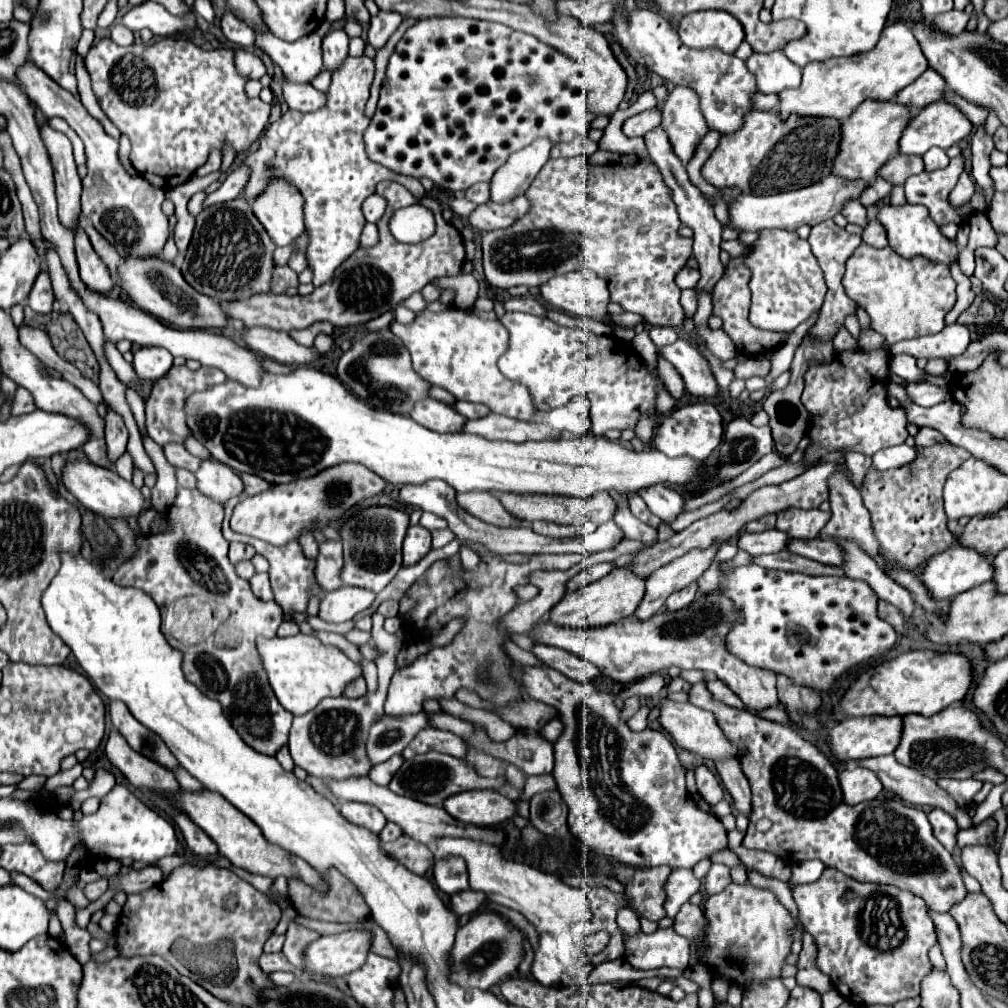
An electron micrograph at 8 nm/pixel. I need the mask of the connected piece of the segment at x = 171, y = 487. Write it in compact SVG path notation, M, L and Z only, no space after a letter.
M145 438L143 444L157 470L157 484L151 490L151 508L155 508L157 512L165 512L171 508L179 488L175 478L175 468L165 460L163 448L159 444L155 444L151 438Z

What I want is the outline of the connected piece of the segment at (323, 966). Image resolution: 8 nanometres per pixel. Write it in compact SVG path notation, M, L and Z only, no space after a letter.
M347 930L341 934L321 936L305 950L305 966L321 976L343 978L365 964L373 942L369 930Z

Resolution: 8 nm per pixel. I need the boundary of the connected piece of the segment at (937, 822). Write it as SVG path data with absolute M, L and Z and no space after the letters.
M933 808L929 812L929 822L933 826L935 838L951 852L955 848L955 834L959 832L959 826L953 820L953 816L949 816L947 812L943 812L941 808Z

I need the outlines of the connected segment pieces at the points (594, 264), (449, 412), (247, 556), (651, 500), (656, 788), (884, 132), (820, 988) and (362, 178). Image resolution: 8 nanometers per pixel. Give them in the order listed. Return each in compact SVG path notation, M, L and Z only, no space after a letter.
M585 156L549 160L537 174L529 190L529 212L503 230L491 230L481 234L483 268L485 278L493 288L507 290L511 286L539 286L557 274L565 274L579 268L589 268L609 282L611 302L617 302L625 312L641 314L651 326L681 326L683 308L679 304L681 290L675 284L675 276L681 266L693 254L693 238L679 234L681 220L673 204L673 192L661 180L657 166L639 160L633 168L627 164L593 164Z
M425 398L415 404L409 414L417 424L435 432L459 432L465 426L465 416L461 416L453 406L443 404L433 398Z
M233 542L229 546L229 560L235 564L239 560L251 560L255 556L255 548L249 544L241 544L241 542Z
M663 484L641 490L639 496L645 500L649 510L655 516L659 516L663 522L673 522L683 512L685 506L685 498L677 490L665 488Z
M521 666L521 684L525 688L525 692L531 696L531 698L537 698L549 706L553 706L557 712L559 712L559 718L563 722L563 732L561 736L553 742L553 752L555 752L555 768L553 768L553 778L557 782L557 790L561 792L567 808L569 808L569 816L567 816L567 824L569 824L569 830L597 856L605 856L613 862L619 862L619 864L625 864L625 866L637 866L637 868L651 868L651 866L661 866L661 864L667 864L671 868L693 868L699 860L703 858L709 858L711 854L719 852L719 850L725 850L727 848L727 832L723 828L723 824L719 822L717 816L713 816L711 812L703 812L699 810L699 806L695 804L693 796L687 792L685 788L685 768L679 764L679 758L677 758L677 752L675 752L675 746L673 742L659 730L651 730L651 728L645 728L643 732L633 732L619 716L619 708L613 704L613 698L599 690L597 686L589 686L589 684L583 684L583 682L577 682L577 680L569 680L565 676L561 676L561 672L553 670L553 668L531 668L531 666Z
M865 100L855 108L855 112L839 120L841 124L841 148L837 152L837 160L833 160L833 174L845 176L847 180L865 180L871 182L877 174L877 170L899 152L899 138L905 126L911 120L909 108L897 104L897 102L875 102Z
M803 932L803 950L799 952L799 964L797 964L797 968L799 968L797 984L811 988L819 994L825 994L827 990L831 990L831 982L829 982L829 976L823 976L815 968L813 958L815 958L815 942L813 942L811 934Z
M347 58L345 64L333 72L327 92L327 106L313 114L287 110L267 132L259 138L259 148L247 154L245 162L251 166L251 180L243 192L247 200L255 200L271 176L281 176L293 182L305 198L305 228L309 232L307 260L313 268L313 284L321 286L333 278L333 272L359 248L359 236L365 226L361 204L375 192L381 180L403 184L415 198L425 196L425 188L417 178L389 172L389 168L369 160L365 152L363 132L369 126L365 104L375 76L373 58Z

